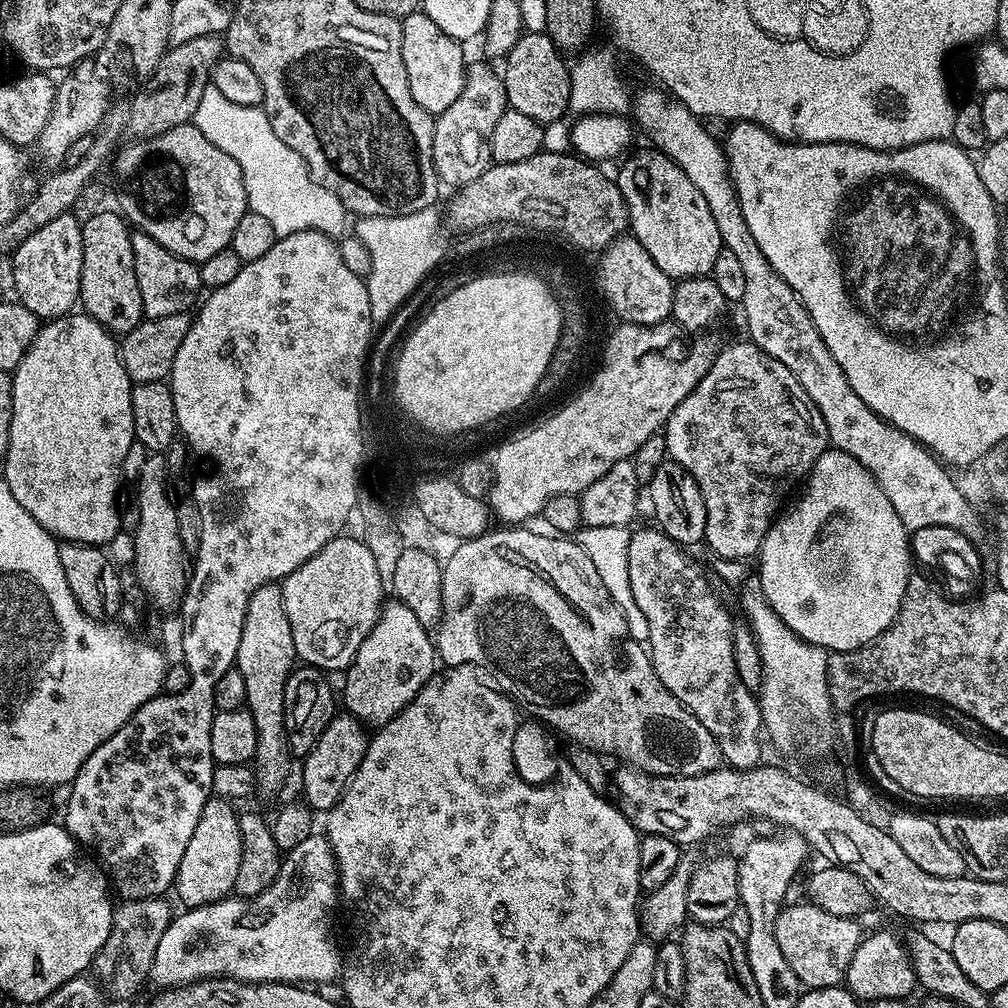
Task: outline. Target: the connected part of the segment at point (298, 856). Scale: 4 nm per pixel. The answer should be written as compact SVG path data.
M313 834L306 838L306 842L298 842L298 846L287 849L286 855L281 859L280 869L274 878L274 882L262 894L251 898L241 898L235 894L222 900L216 900L212 904L203 904L197 908L190 908L173 915L168 924L166 934L162 934L162 942L158 942L158 950L154 954L152 963L151 983L157 984L160 990L171 990L177 986L193 984L196 980L209 978L223 978L225 980L242 980L245 984L298 984L304 986L324 986L331 980L339 981L342 976L342 963L340 964L340 948L332 937L332 912L338 904L338 889L340 887L340 871L336 868L336 859L332 853L332 847L328 844L328 837L324 834Z

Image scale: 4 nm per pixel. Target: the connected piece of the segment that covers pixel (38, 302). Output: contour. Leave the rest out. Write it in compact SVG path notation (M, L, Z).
M65 214L54 218L52 222L46 222L46 226L42 226L40 230L34 230L34 234L30 234L30 238L26 238L26 242L22 242L11 253L12 256L12 284L16 287L15 299L22 306L26 306L26 310L30 310L41 322L56 320L59 316L67 316L73 311L72 307L77 307L80 304L80 283L82 282L82 224L78 219L75 220L75 215Z

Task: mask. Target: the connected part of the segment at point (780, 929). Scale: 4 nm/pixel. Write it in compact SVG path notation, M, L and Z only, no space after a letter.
M807 902L790 904L784 906L777 916L776 936L778 947L791 970L808 990L843 985L850 958L854 958L854 950L858 950L862 939L861 921L826 914L826 910Z

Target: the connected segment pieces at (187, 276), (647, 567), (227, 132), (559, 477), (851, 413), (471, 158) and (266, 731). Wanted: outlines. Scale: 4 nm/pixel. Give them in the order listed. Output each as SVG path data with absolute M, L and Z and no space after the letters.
M139 230L132 232L132 249L134 274L138 274L138 294L142 294L142 310L147 319L166 318L170 314L188 312L197 303L202 285L200 269L193 261L170 254L166 246L158 246L158 242L150 238L150 234Z
M659 527L635 529L630 538L630 590L634 590L634 602L638 602L638 610L642 610L642 614L646 614L646 626L648 627L647 647L650 649L652 657L652 665L658 674L658 678L662 682L662 686L666 686L666 690L670 690L670 694L674 694L674 698L678 698L678 702L682 702L682 706L686 706L686 710L690 710L690 714L694 714L694 718L698 718L698 722L702 722L702 726L706 726L706 730L710 730L710 734L716 736L716 741L720 747L720 755L726 761L729 768L755 768L761 763L760 760L760 736L762 740L762 721L760 718L760 701L746 686L742 686L742 678L738 678L738 670L734 666L734 646L732 645L732 630L734 620L728 617L723 606L720 605L718 597L712 593L712 588L708 585L708 580L704 577L704 572L687 556L685 549L679 544L675 544L667 534L661 532Z
M209 86L204 89L190 122L198 130L202 130L202 134L206 134L206 138L210 138L210 142L214 142L218 150L226 150L226 154L230 154L230 158L234 158L234 162L242 166L248 211L267 218L270 226L274 226L274 234L278 238L298 234L302 230L314 230L333 238L345 235L344 227L348 228L350 224L348 209L334 193L316 182L304 159L294 150L290 150L290 146L286 146L286 142L282 142L278 134L274 134L274 126L270 126L270 118L264 113L263 107L237 106L235 102L229 102L218 89Z
M621 323L620 328L612 332L608 345L604 348L604 361L600 369L592 376L592 381L585 386L565 408L560 408L549 420L541 422L537 428L508 440L492 460L494 478L486 503L491 515L496 516L508 526L520 526L531 516L539 517L544 504L551 496L576 496L585 492L598 478L618 462L635 457L638 446L646 438L657 435L667 424L670 414L698 386L698 382L710 370L714 359L713 353L707 352L702 345L696 344L692 352L676 352L673 356L664 357L656 352L656 332L652 326Z
M656 86L652 87L638 93L637 96L635 93L630 104L630 112L636 115L635 123L637 125L640 123L648 131L649 136L656 143L653 145L664 155L669 156L683 170L686 178L694 182L694 186L698 186L702 198L706 198L706 206L710 206L710 214L714 214L714 223L718 226L721 245L737 256L746 278L746 294L742 307L744 307L744 324L748 327L747 339L758 345L770 358L778 358L778 362L782 362L782 366L786 366L786 370L790 370L790 374L794 374L794 378L802 382L802 390L810 394L810 402L818 406L818 414L822 414L826 422L829 445L835 451L850 454L855 460L862 462L862 466L866 466L868 473L876 479L882 494L890 498L890 506L894 506L894 514L898 514L905 528L915 530L922 526L950 526L969 538L976 538L980 532L980 520L976 517L971 502L964 497L963 490L952 481L952 476L948 473L951 471L923 444L875 416L862 402L862 398L854 394L850 382L846 382L846 374L842 374L842 366L838 366L830 350L826 350L826 342L822 342L822 334L818 334L808 311L804 309L791 286L776 273L774 266L766 262L766 254L758 250L758 242L754 242L754 236L750 234L746 226L746 218L742 218L742 206L736 197L736 188L732 185L732 176L728 172L728 158L721 143L719 146L711 134L700 125L703 124L701 117L686 110L686 106L682 106L680 100L670 98L667 91Z
M469 63L464 70L464 85L458 98L435 117L434 170L441 185L455 190L478 178L493 163L490 154L494 126L498 118L508 111L504 77L488 64Z
M279 583L267 584L258 590L250 598L246 606L246 614L242 622L242 642L238 642L238 654L235 667L246 681L246 698L244 703L246 711L254 718L254 726L258 734L256 743L256 755L254 757L255 787L264 792L276 792L288 780L288 739L286 738L286 682L288 676L297 663L296 647L294 646L294 634L290 634L290 618L286 618L286 606L280 593Z

